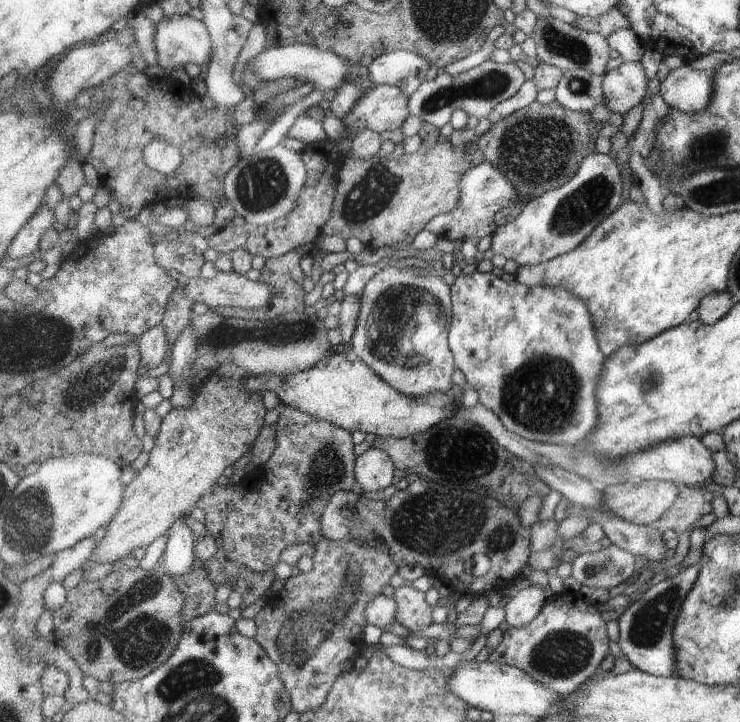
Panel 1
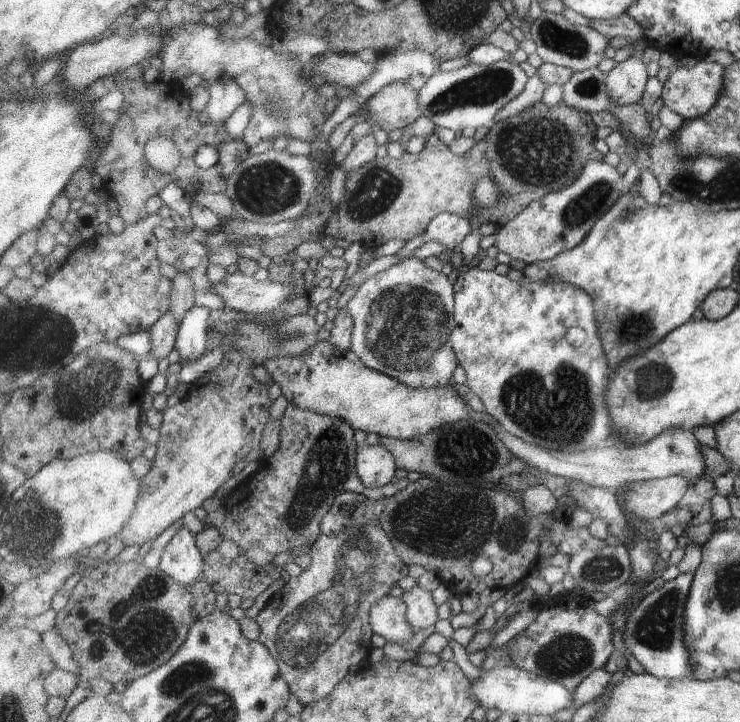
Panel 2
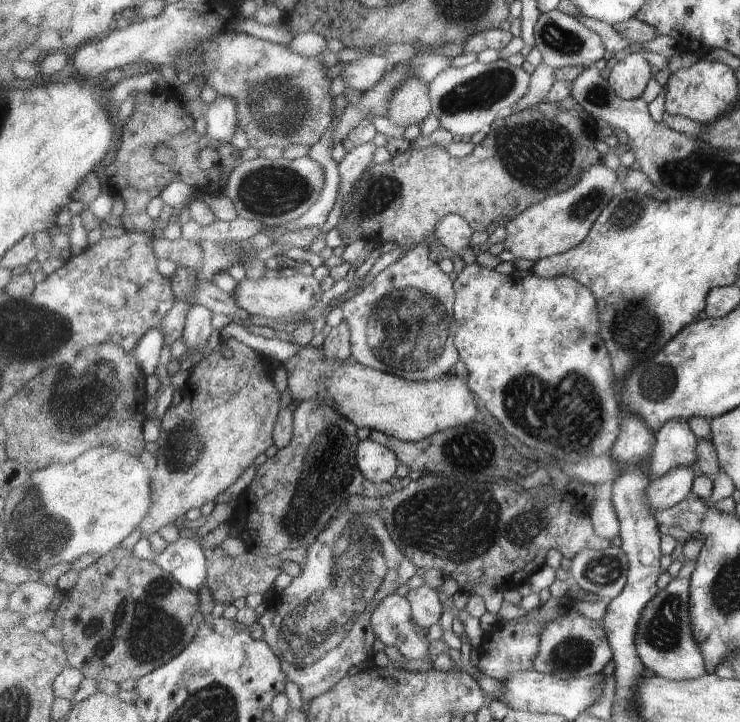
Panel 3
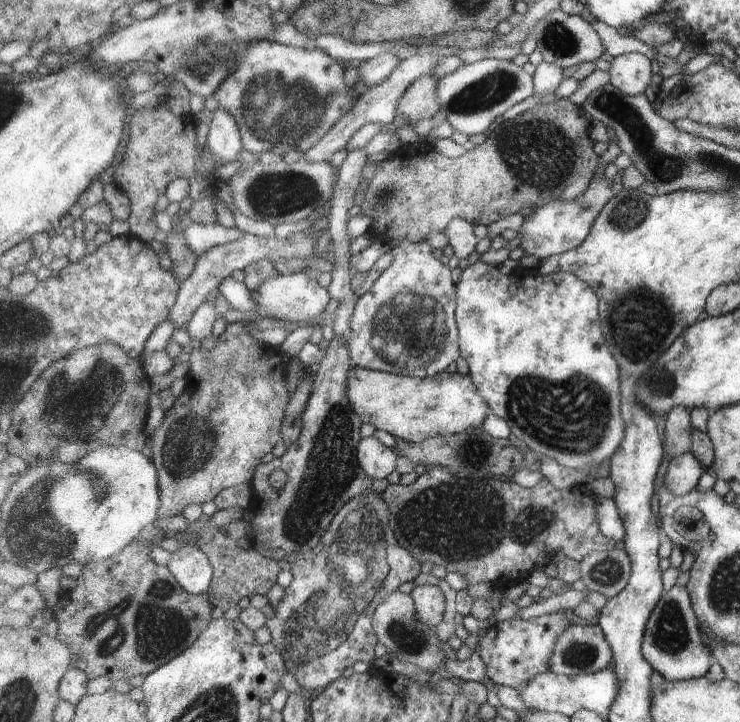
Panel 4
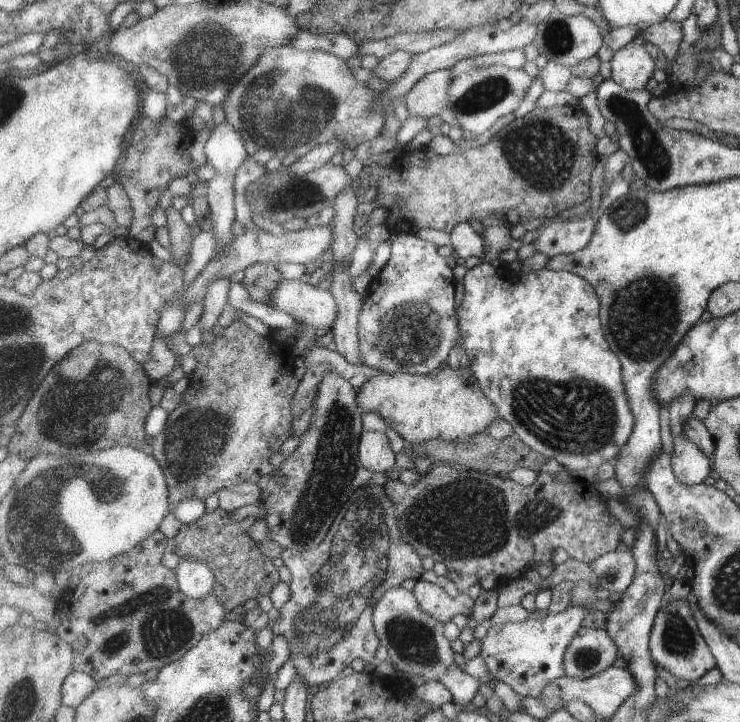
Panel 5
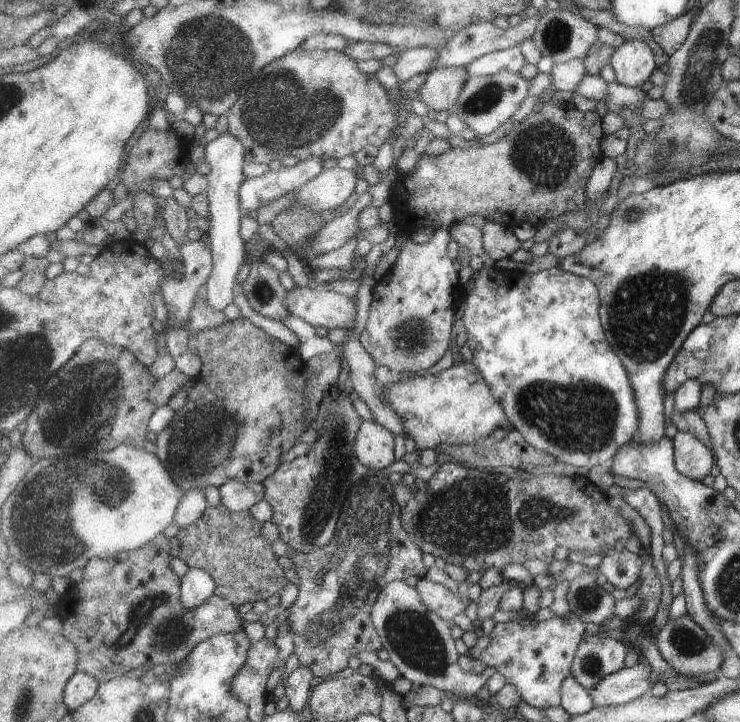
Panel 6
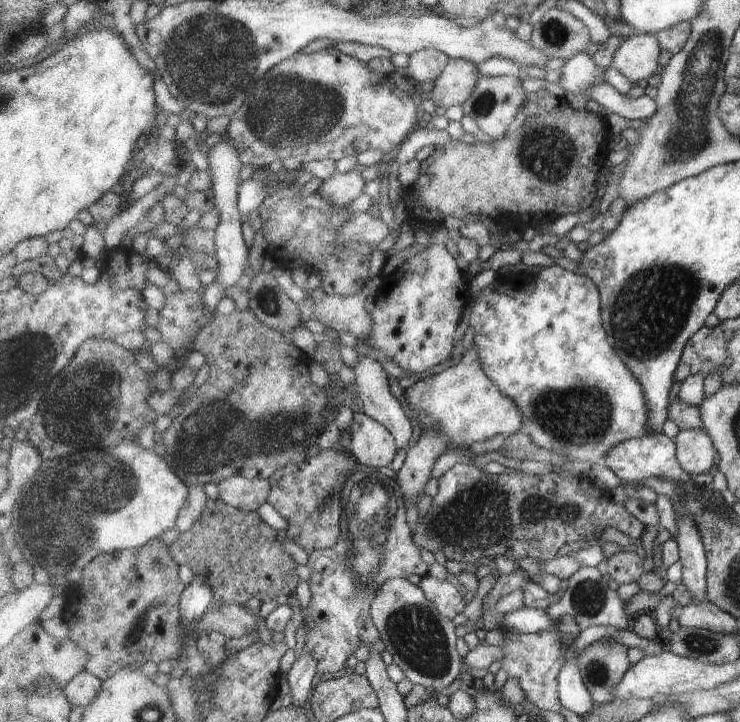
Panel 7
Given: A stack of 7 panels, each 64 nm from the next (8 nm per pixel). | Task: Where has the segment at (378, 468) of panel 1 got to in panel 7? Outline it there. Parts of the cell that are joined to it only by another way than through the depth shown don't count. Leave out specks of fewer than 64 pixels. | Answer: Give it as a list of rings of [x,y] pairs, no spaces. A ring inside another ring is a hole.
[[[365,412],[357,413],[351,422],[353,455],[360,464],[387,470],[397,456],[397,442],[388,426],[383,426]]]

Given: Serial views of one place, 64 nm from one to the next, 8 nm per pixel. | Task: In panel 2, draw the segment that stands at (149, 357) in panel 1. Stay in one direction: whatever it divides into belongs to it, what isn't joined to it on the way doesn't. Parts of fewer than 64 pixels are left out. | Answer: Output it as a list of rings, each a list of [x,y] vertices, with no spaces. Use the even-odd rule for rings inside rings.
[[[167,313],[148,331],[149,340],[153,344],[153,356],[157,361],[167,358],[173,352],[182,324],[181,320],[177,320],[177,316]]]

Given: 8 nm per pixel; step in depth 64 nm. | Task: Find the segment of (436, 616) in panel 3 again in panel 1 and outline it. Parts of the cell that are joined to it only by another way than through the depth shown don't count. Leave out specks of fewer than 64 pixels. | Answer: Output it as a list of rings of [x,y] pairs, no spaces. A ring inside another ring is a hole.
[[[410,582],[395,588],[392,597],[399,604],[397,622],[407,630],[421,632],[435,622],[434,606],[427,602],[427,594],[417,590]]]

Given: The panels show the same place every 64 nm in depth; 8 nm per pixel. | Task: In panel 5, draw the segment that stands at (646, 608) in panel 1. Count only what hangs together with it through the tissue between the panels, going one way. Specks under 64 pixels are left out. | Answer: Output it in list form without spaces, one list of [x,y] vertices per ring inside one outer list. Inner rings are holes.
[[[690,596],[681,601],[662,604],[657,618],[655,618],[655,626],[651,632],[651,640],[649,642],[649,650],[651,650],[651,658],[655,662],[655,666],[667,670],[669,674],[683,678],[683,680],[697,680],[709,670],[717,667],[715,655],[703,635],[701,634],[697,620],[693,617],[691,610]]]

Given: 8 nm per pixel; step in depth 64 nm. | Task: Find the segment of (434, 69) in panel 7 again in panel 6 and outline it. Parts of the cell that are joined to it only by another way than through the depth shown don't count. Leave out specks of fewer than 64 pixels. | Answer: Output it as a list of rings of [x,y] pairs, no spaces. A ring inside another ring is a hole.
[[[427,47],[405,50],[398,54],[390,68],[402,86],[412,86],[416,76],[421,76],[421,74],[427,76],[437,56],[439,54],[435,49]]]

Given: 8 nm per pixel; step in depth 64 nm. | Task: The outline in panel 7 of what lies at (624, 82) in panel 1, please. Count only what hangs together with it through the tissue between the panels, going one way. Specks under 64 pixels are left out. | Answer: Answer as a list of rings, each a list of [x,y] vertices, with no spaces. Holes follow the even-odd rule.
[[[637,34],[623,41],[623,44],[616,50],[613,66],[627,78],[631,85],[635,85],[639,80],[645,80],[660,72],[661,52],[663,48],[656,34]]]

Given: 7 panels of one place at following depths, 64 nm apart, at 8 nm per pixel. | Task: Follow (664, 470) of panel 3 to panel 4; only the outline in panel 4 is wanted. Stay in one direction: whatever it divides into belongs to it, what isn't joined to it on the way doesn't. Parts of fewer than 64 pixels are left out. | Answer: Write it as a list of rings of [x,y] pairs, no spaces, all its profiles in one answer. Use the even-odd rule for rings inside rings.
[[[683,406],[673,408],[669,412],[665,430],[663,430],[663,448],[669,463],[675,456],[681,456],[693,450],[691,416],[691,408],[683,408]]]

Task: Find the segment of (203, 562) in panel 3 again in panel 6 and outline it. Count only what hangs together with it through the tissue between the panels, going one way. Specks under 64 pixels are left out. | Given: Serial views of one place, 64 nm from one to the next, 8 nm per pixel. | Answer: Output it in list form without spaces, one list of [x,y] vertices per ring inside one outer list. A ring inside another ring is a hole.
[[[188,566],[183,575],[183,586],[181,586],[181,600],[187,610],[195,610],[207,603],[207,600],[216,594],[216,580],[211,572]]]

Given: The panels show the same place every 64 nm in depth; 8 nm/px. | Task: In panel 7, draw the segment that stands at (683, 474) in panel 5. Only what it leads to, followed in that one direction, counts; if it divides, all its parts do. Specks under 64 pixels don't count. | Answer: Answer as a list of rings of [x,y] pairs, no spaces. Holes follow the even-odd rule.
[[[705,428],[679,429],[673,439],[677,445],[677,460],[688,475],[714,472],[718,462],[717,449]]]

